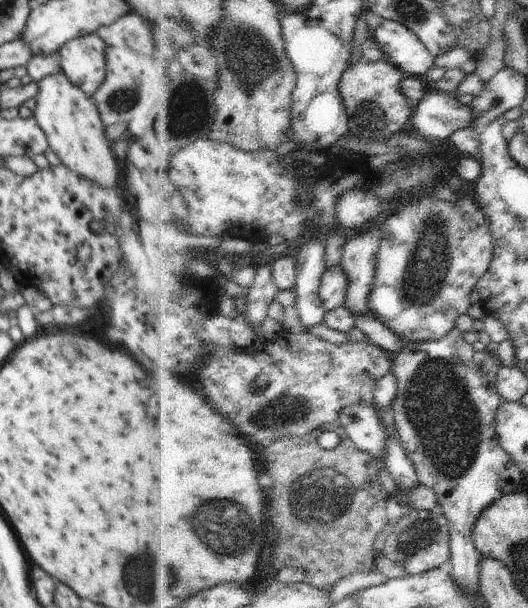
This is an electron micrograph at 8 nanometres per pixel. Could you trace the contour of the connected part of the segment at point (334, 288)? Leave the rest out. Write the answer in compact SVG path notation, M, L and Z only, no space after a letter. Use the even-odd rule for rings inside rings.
M342 265L328 269L325 272L323 285L321 286L321 295L325 307L329 311L333 311L346 305L350 289L351 278Z

